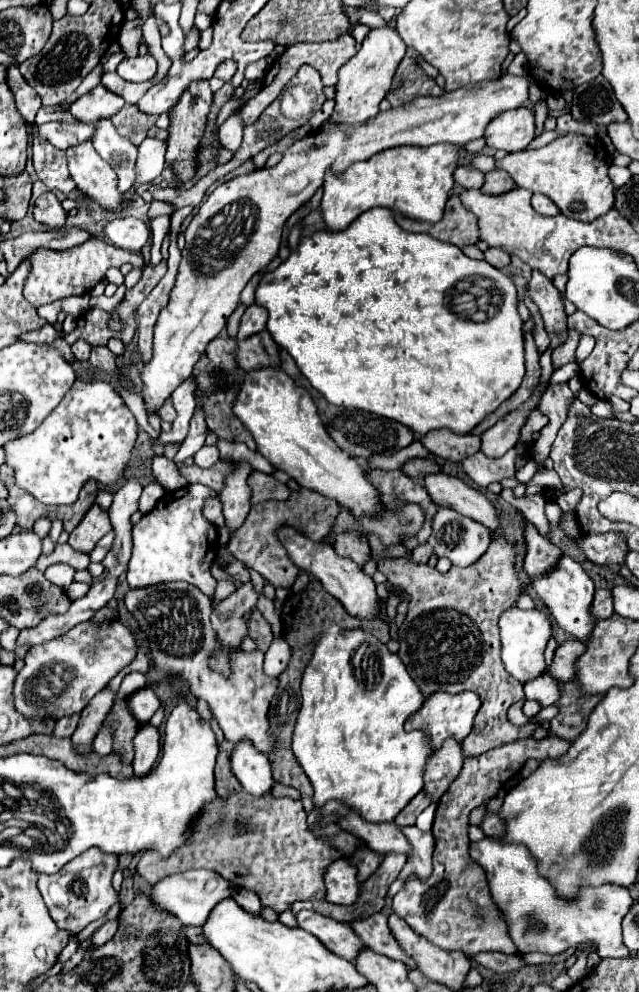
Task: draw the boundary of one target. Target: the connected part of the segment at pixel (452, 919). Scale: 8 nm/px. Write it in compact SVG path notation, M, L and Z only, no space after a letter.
M548 736L544 740L518 740L492 748L486 754L466 758L462 772L450 784L436 808L436 818L432 824L432 834L436 840L432 854L434 870L426 880L418 874L410 874L404 880L402 890L392 900L392 912L398 914L416 934L424 936L442 950L460 950L468 958L484 950L498 950L506 954L518 952L508 936L506 922L498 916L498 910L494 910L482 866L468 854L468 814L472 808L482 806L488 798L492 798L506 780L516 776L528 758L556 758L566 752L566 748L566 740Z

